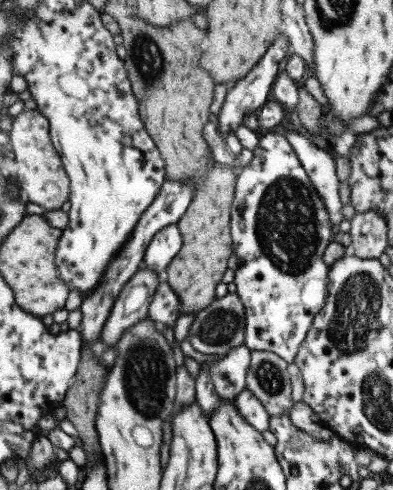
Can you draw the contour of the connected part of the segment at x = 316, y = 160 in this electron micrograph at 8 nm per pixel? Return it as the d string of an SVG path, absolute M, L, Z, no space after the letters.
M285 131L284 138L297 154L297 158L306 170L310 182L319 197L323 199L332 224L339 225L344 217L341 214L343 206L341 199L339 199L341 182L336 174L335 159L331 157L331 154L321 150L311 140L297 132Z

